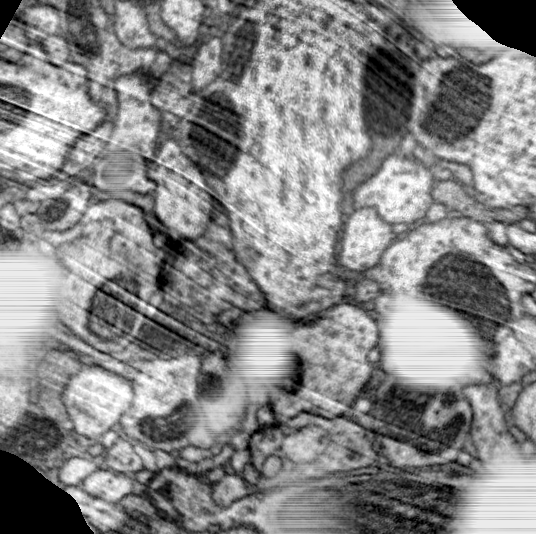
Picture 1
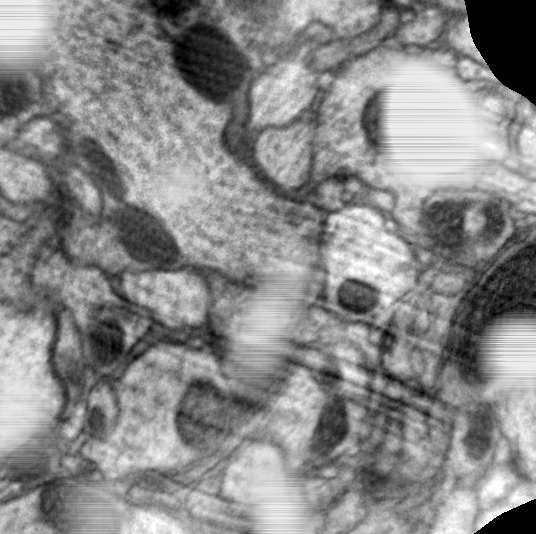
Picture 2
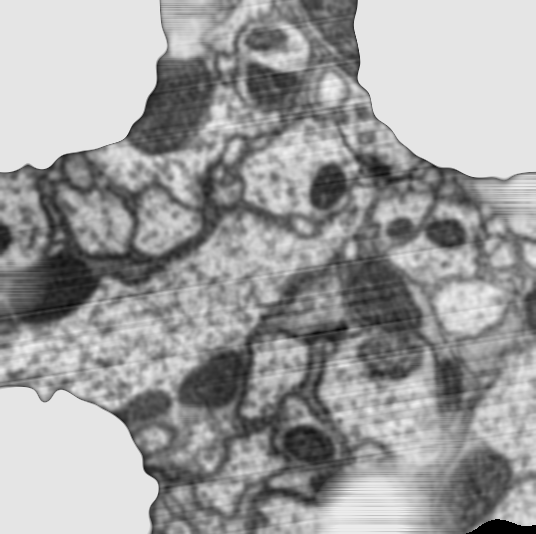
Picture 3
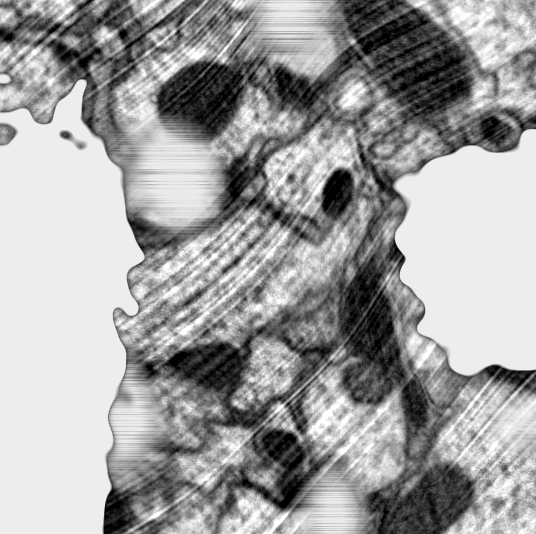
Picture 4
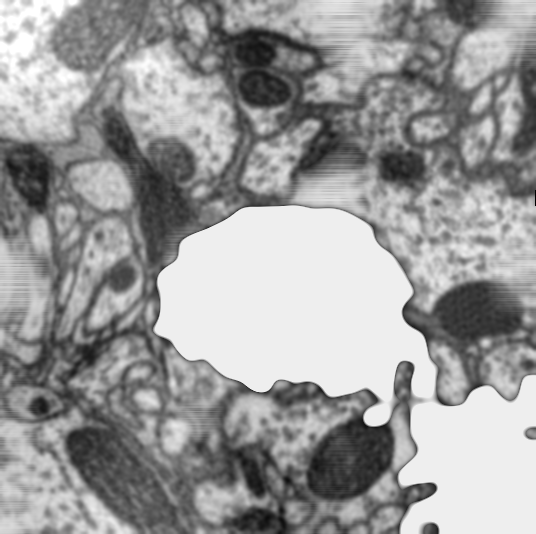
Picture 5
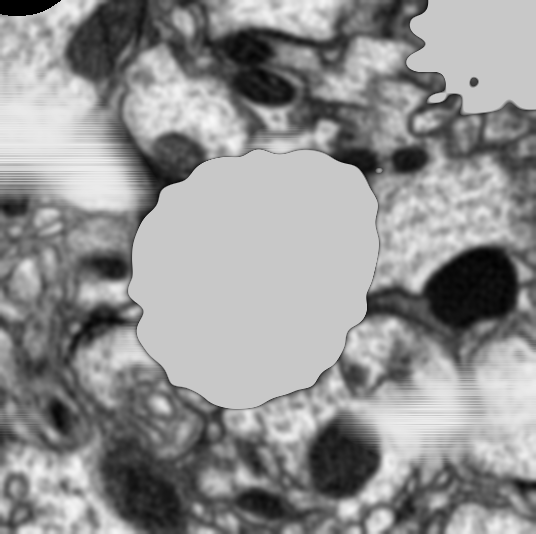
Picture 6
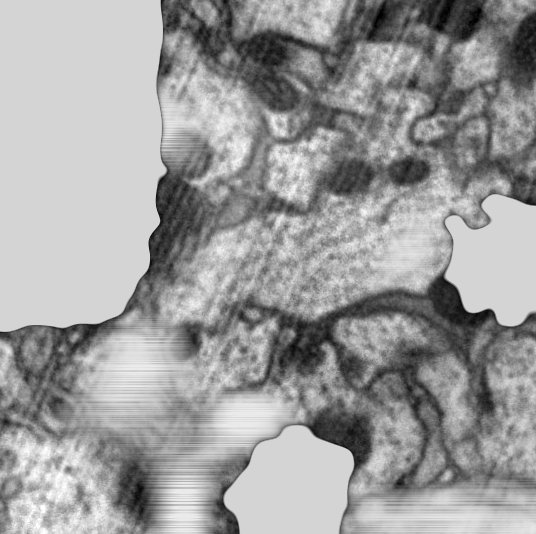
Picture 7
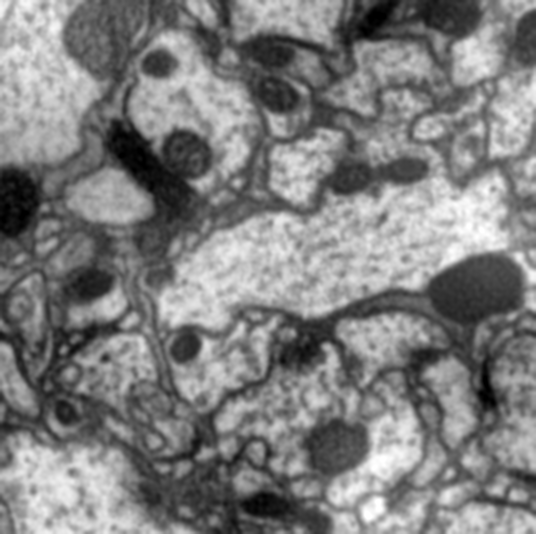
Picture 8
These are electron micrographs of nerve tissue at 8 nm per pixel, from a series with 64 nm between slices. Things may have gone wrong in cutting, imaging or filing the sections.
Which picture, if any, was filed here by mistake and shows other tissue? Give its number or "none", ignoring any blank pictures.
none

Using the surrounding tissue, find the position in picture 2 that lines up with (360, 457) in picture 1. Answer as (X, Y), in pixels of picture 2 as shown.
(457, 283)

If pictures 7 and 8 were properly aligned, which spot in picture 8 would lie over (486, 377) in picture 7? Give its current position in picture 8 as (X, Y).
(487, 375)

